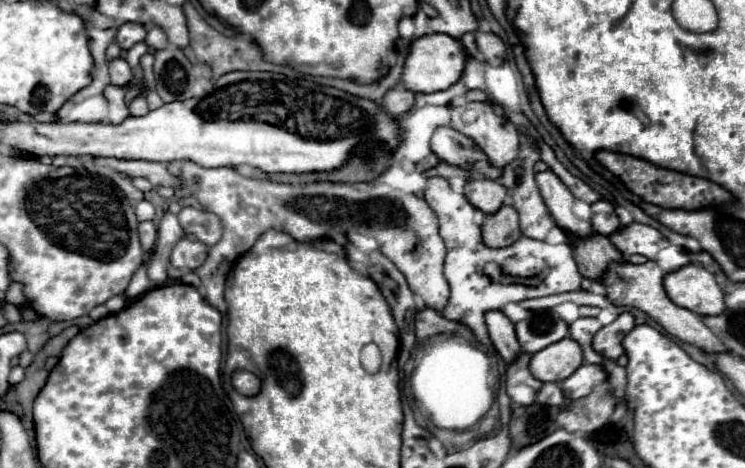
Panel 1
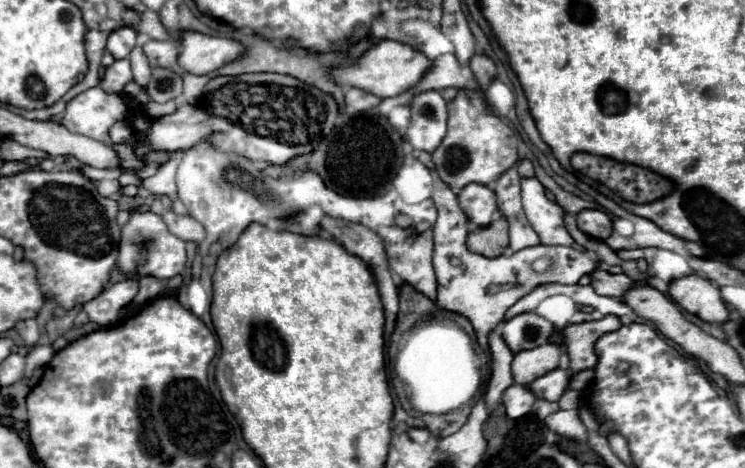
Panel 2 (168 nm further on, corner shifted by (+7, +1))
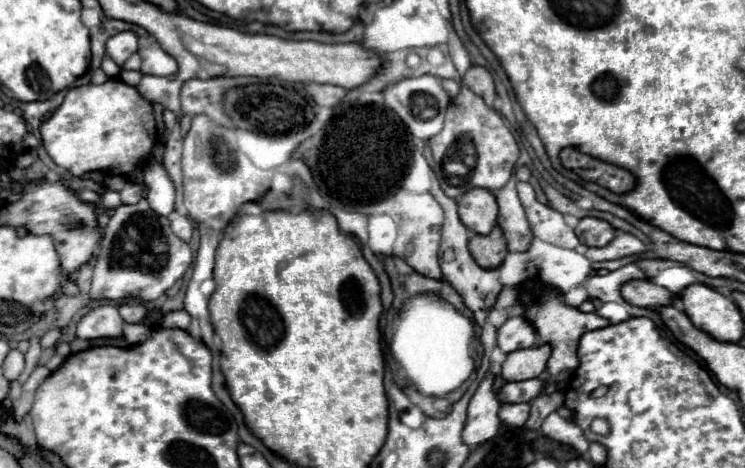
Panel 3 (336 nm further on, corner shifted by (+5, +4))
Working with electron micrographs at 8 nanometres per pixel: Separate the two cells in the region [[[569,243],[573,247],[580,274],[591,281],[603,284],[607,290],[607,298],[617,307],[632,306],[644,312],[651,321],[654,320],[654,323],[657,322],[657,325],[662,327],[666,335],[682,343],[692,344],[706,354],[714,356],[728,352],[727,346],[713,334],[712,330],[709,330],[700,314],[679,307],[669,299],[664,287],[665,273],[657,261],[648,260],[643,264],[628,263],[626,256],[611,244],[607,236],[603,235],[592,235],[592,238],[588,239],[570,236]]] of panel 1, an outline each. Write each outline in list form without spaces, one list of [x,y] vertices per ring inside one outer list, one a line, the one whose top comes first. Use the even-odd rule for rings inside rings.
[[[592,235],[592,238],[569,238],[580,274],[591,281],[601,282],[605,272],[612,263],[624,264],[626,256],[621,254],[609,238],[603,235]]]
[[[648,260],[643,264],[632,264],[625,261],[624,264],[612,263],[609,265],[609,269],[600,283],[605,286],[607,298],[613,304],[616,304],[617,307],[632,306],[640,312],[644,312],[651,321],[654,320],[654,323],[657,322],[657,325],[662,327],[666,335],[673,339],[692,344],[711,356],[728,352],[727,346],[716,334],[713,334],[712,330],[709,330],[700,314],[679,307],[669,299],[664,287],[664,276],[665,273],[658,266],[657,261]]]

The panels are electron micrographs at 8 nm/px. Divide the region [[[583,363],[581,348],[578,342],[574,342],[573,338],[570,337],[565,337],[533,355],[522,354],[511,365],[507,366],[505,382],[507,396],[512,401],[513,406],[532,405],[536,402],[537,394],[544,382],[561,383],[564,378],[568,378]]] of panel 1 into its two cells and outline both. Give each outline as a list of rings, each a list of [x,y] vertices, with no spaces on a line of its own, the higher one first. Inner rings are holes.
[[[565,337],[547,346],[544,350],[530,355],[529,370],[533,377],[540,380],[541,383],[561,383],[583,363],[582,351],[578,342],[574,342],[573,338]]]
[[[522,354],[507,366],[506,393],[513,406],[524,407],[534,404],[543,386],[543,383],[531,374],[529,360],[530,355]]]

